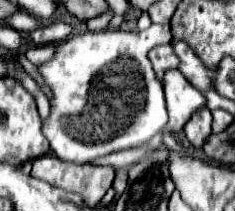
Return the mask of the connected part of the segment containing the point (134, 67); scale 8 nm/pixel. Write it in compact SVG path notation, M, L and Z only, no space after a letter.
M153 24L145 32L123 32L123 30L101 30L75 34L71 40L57 44L55 56L45 64L37 66L43 84L51 90L51 114L43 120L43 134L49 140L53 154L63 162L87 164L111 152L135 148L149 142L153 136L163 132L167 124L167 108L163 98L163 86L155 76L155 70L147 58L147 52L157 46L171 42L169 24Z

